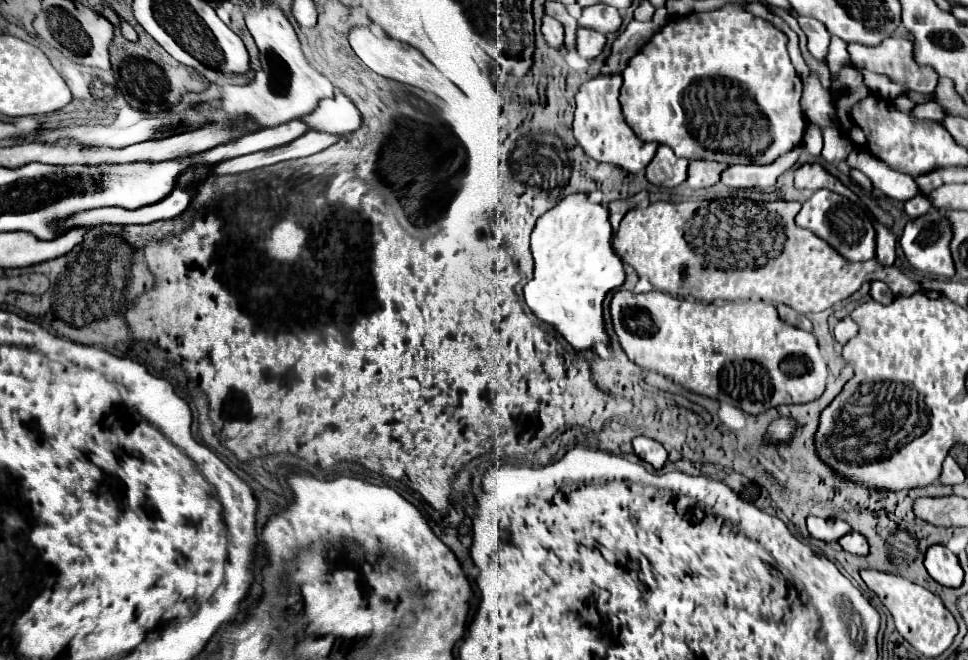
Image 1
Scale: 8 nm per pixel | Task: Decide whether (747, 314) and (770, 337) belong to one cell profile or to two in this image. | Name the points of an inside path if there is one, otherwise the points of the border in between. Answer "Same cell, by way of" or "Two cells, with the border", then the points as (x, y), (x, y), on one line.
Same cell, by way of (764, 321)

